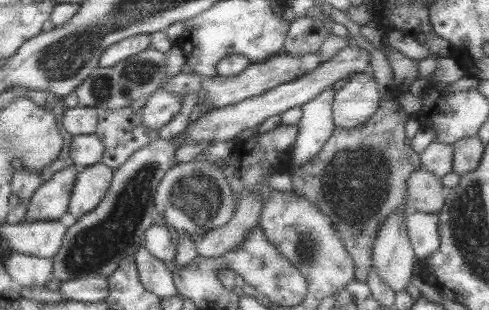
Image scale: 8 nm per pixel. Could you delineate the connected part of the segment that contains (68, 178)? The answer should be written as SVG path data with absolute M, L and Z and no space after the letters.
M68 166L38 186L25 206L26 213L21 224L59 220L67 212L76 175L76 169Z

